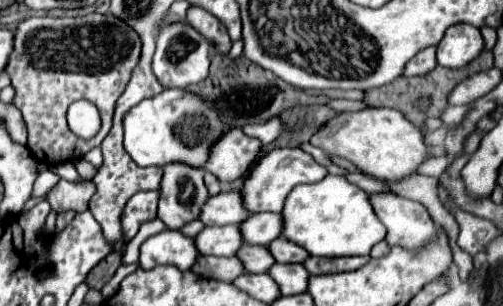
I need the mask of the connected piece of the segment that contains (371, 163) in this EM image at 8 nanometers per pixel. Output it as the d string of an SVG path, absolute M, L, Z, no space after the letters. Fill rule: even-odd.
M371 107L365 111L341 113L325 125L317 133L313 133L309 141L311 145L323 149L325 153L347 159L365 175L377 177L387 183L397 183L411 175L417 175L419 165L433 157L433 149L431 145L427 145L425 133L419 127L415 127L409 119L405 119L397 109ZM325 125L331 127L331 133Z

